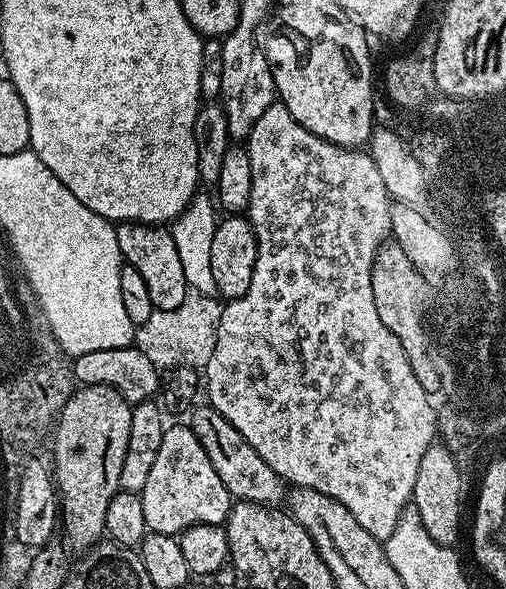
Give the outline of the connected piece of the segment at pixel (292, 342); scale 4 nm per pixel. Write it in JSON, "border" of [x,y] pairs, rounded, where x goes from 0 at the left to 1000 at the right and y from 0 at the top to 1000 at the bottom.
{"border":[[[545,173],[532,178],[532,185],[524,185],[524,192],[516,192],[514,202],[500,212],[496,228],[484,238],[484,248],[492,260],[492,280],[500,284],[500,317],[496,321],[496,340],[488,350],[484,365],[496,374],[496,385],[504,392],[504,407],[508,409],[508,443],[500,450],[500,477],[492,477],[492,491],[484,491],[484,497],[474,508],[455,509],[441,521],[437,531],[435,550],[429,557],[429,579],[423,587],[421,603],[413,610],[413,616],[405,628],[405,667],[409,660],[407,683],[423,691],[429,701],[437,701],[437,708],[445,708],[445,715],[453,715],[453,722],[460,722],[460,728],[468,728],[468,735],[476,735],[476,742],[484,742],[484,749],[492,749],[492,756],[500,756],[500,762],[508,762],[508,769],[516,769],[516,783],[524,783],[524,789],[532,789],[532,796],[540,796],[561,817],[583,827],[609,827],[626,837],[642,837],[660,851],[670,851],[674,857],[682,857],[698,876],[706,881],[708,890],[733,905],[737,912],[757,919],[757,827],[761,827],[761,786],[765,786],[765,772],[773,772],[773,735],[789,735],[792,722],[789,722],[789,705],[792,705],[792,660],[796,660],[796,601],[792,601],[792,579],[785,579],[785,572],[777,572],[777,565],[769,565],[769,552],[753,547],[753,537],[745,533],[745,518],[737,514],[737,443],[741,431],[749,426],[749,419],[773,399],[773,353],[777,340],[761,321],[761,307],[753,307],[753,294],[745,287],[745,280],[737,280],[737,267],[723,255],[696,253],[676,250],[674,246],[658,246],[650,239],[642,239],[634,233],[626,233],[626,226],[611,226],[611,219],[603,219],[603,212],[595,212],[587,205],[579,205],[579,192],[571,192],[571,185],[563,185],[563,178]]]}

